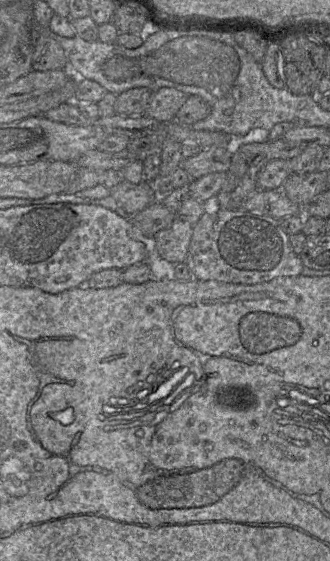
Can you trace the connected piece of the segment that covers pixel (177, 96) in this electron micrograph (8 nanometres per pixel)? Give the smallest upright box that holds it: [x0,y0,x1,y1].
[145,88,187,123]

